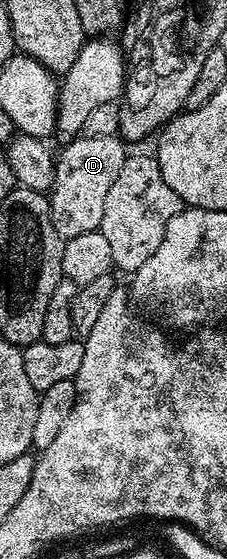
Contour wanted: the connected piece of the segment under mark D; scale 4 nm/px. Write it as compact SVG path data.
M82 134L77 138L71 138L65 143L66 146L56 154L54 164L54 183L48 192L50 200L50 219L52 228L63 240L72 236L84 236L84 232L92 232L101 227L104 220L104 204L108 197L108 191L120 176L120 168L124 168L124 160L128 157L128 146L118 134L112 136L88 136Z

